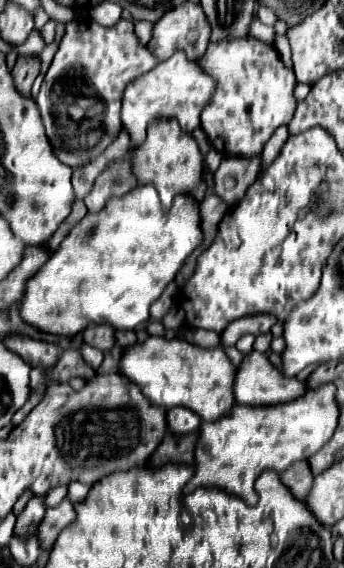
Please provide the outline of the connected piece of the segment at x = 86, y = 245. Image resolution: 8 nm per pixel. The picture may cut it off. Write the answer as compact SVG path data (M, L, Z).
M152 184L138 186L122 198L108 200L100 212L86 214L68 232L50 260L32 278L28 278L20 300L20 316L26 324L42 332L68 338L84 332L90 324L114 324L116 330L132 330L148 320L152 302L158 300L164 288L174 280L184 260L198 244L202 244L200 214L186 196L178 196L178 200L174 200L174 208L166 212Z

